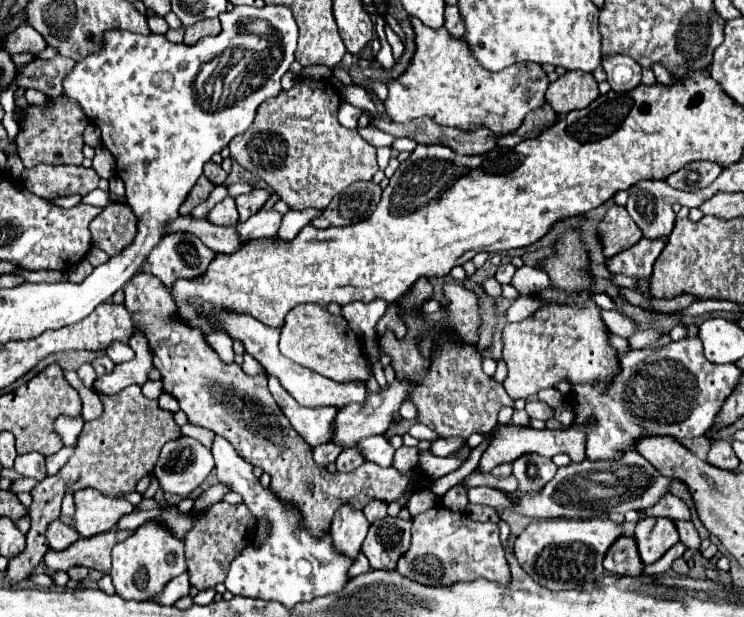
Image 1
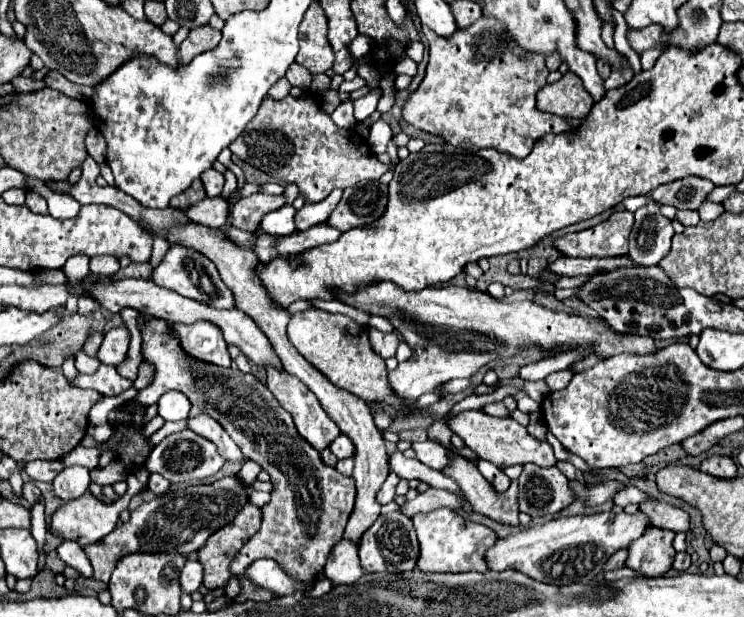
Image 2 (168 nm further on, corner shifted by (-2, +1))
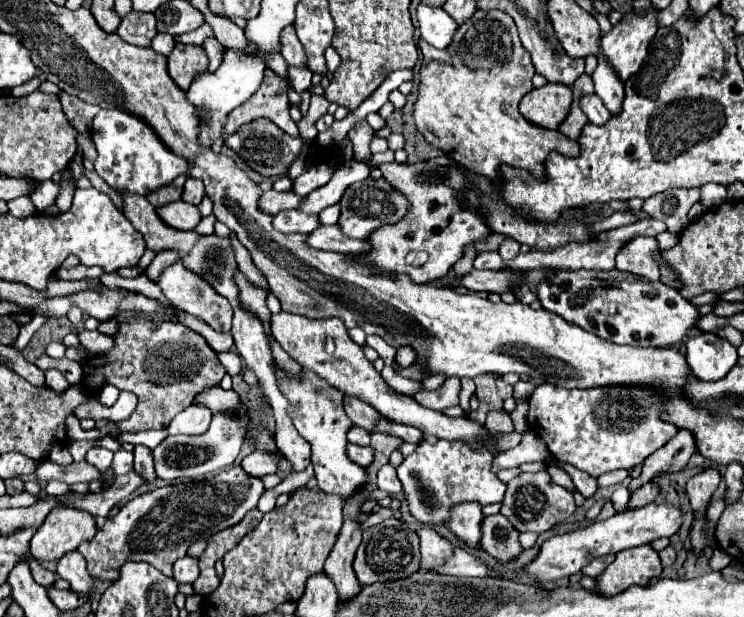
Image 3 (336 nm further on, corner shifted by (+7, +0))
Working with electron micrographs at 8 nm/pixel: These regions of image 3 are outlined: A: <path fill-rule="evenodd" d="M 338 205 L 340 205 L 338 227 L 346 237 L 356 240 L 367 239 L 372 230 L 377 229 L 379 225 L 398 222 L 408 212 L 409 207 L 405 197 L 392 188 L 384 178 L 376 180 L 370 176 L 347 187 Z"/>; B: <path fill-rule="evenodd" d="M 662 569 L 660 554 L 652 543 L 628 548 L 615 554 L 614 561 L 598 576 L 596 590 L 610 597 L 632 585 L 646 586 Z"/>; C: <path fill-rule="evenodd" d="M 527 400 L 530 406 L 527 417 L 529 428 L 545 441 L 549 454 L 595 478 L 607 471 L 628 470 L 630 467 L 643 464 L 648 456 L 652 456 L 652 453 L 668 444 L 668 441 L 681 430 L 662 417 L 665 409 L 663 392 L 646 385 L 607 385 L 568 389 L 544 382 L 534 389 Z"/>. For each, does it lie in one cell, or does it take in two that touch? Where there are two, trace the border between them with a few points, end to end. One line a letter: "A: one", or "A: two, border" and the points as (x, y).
A: one
B: one
C: one

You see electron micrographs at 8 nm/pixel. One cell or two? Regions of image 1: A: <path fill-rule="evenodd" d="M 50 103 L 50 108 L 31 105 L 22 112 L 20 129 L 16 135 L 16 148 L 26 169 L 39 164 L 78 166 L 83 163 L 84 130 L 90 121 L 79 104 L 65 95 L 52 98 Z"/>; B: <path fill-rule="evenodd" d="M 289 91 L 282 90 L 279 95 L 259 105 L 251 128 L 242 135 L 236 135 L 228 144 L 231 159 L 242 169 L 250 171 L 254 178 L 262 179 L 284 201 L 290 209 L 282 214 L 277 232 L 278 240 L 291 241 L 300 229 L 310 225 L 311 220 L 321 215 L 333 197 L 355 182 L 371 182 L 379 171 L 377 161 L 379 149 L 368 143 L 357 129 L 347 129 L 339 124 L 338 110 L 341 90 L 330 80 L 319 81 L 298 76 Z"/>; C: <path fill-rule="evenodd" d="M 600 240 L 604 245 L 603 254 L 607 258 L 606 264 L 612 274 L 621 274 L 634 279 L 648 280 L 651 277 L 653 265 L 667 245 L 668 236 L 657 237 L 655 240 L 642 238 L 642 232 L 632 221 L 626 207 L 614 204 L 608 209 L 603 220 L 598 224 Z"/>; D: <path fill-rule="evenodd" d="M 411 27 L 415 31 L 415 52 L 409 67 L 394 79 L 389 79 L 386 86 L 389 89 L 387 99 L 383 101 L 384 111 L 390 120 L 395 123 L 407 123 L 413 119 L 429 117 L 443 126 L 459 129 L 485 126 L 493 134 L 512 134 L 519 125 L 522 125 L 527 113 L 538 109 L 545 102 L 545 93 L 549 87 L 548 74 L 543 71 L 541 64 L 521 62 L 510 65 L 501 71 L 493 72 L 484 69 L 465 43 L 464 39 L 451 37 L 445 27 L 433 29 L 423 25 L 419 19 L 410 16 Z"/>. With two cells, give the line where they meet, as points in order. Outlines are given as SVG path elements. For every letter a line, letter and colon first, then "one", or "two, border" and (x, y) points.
A: one
B: two, border (290, 209), (313, 207), (321, 211)
C: two, border (641, 238), (625, 250), (621, 250), (608, 258)
D: one

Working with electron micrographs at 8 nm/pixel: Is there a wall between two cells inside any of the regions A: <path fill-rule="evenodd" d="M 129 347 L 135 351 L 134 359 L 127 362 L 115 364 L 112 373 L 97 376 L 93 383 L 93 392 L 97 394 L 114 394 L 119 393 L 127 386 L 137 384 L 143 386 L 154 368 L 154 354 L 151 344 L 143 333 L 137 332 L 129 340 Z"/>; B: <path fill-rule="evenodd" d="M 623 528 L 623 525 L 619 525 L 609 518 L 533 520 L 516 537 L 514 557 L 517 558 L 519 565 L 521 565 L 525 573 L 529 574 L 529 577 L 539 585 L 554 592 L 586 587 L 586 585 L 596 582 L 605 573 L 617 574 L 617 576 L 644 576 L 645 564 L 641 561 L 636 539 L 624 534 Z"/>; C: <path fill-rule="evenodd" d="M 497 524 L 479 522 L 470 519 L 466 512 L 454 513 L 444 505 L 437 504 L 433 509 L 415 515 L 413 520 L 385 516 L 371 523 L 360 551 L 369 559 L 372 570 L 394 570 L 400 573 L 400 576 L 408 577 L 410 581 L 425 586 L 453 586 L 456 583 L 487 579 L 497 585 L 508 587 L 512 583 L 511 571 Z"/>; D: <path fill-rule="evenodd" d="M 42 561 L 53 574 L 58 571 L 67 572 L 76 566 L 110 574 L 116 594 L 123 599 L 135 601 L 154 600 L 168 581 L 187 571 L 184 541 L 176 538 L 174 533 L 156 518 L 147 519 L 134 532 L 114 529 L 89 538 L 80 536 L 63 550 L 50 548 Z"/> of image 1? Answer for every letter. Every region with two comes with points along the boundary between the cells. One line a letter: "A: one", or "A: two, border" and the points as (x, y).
A: one
B: two, border (623, 534), (608, 547), (604, 554), (602, 567), (605, 572)
C: two, border (413, 520), (412, 535), (408, 548), (397, 560), (394, 569)
D: two, border (132, 534), (120, 540), (112, 547), (110, 573)

